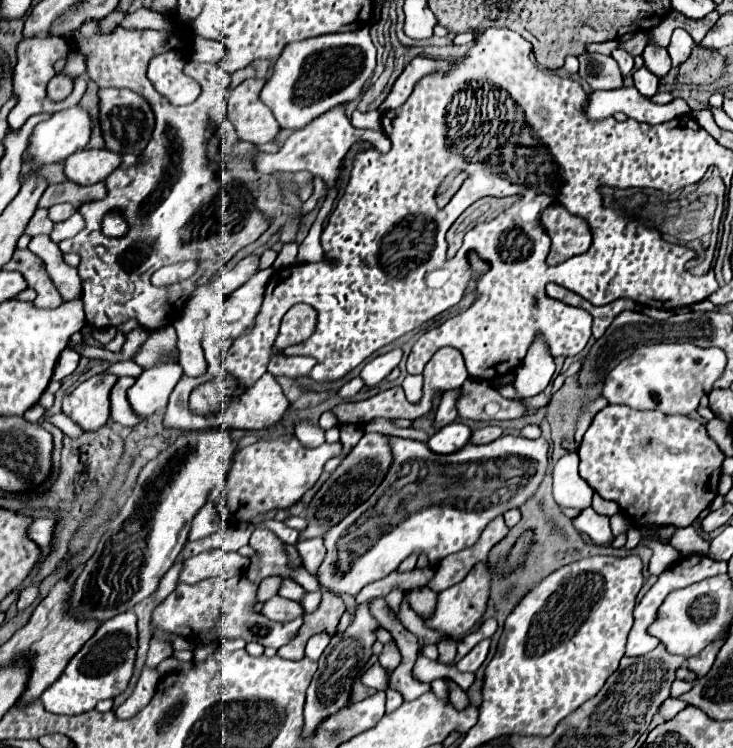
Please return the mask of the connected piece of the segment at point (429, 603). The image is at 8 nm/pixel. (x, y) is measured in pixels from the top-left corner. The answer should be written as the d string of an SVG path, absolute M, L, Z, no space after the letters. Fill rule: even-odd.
M416 588L410 590L406 596L410 608L418 614L418 616L430 616L436 610L436 592L432 592L430 588Z

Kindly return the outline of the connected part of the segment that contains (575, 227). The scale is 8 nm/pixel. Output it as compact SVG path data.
M550 206L542 214L542 226L552 240L548 264L560 264L590 248L592 236L584 218L570 214L564 206Z

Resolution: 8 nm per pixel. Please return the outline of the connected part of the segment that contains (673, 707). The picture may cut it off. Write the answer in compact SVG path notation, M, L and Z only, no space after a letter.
M669 697L663 702L659 713L665 720L670 720L687 706L688 703L680 700L679 698Z

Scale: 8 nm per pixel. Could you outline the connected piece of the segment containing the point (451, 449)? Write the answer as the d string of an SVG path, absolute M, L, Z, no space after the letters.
M452 422L448 426L444 426L442 430L438 430L430 440L428 440L428 448L434 454L454 454L456 450L464 448L468 442L468 436L472 434L472 430L466 424L460 422Z

